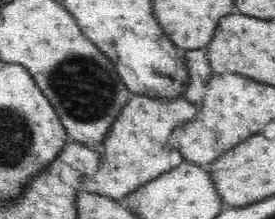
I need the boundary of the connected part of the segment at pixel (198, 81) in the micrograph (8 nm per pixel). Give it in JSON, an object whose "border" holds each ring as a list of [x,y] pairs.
{"border":[[[203,49],[188,50],[184,54],[184,63],[188,69],[189,83],[183,98],[194,105],[202,104],[204,88],[208,84],[208,76],[212,72],[208,55]]]}

